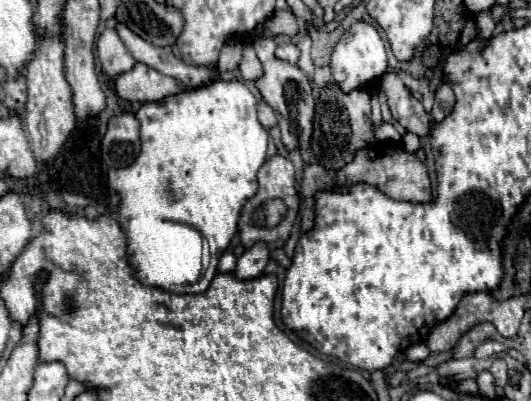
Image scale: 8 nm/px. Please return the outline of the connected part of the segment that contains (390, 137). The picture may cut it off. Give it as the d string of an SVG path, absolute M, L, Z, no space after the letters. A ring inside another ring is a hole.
M382 123L378 129L376 129L376 139L378 141L392 141L392 143L398 143L400 141L400 133L388 125L388 123Z

